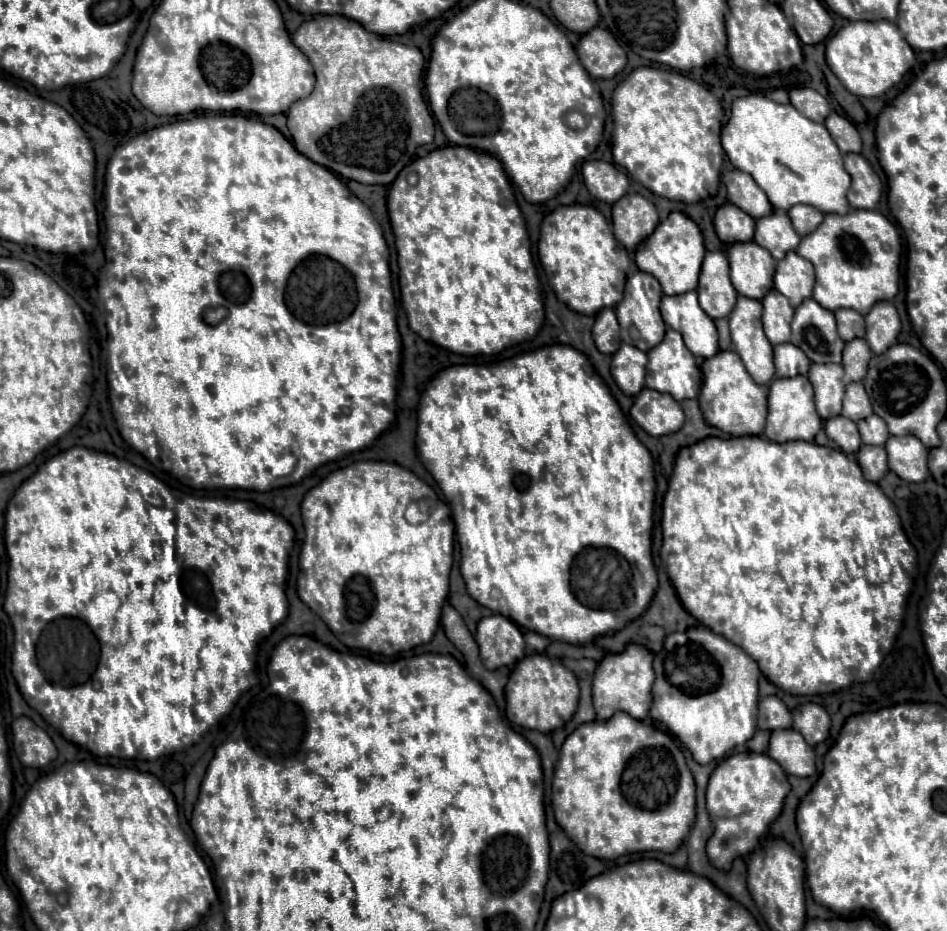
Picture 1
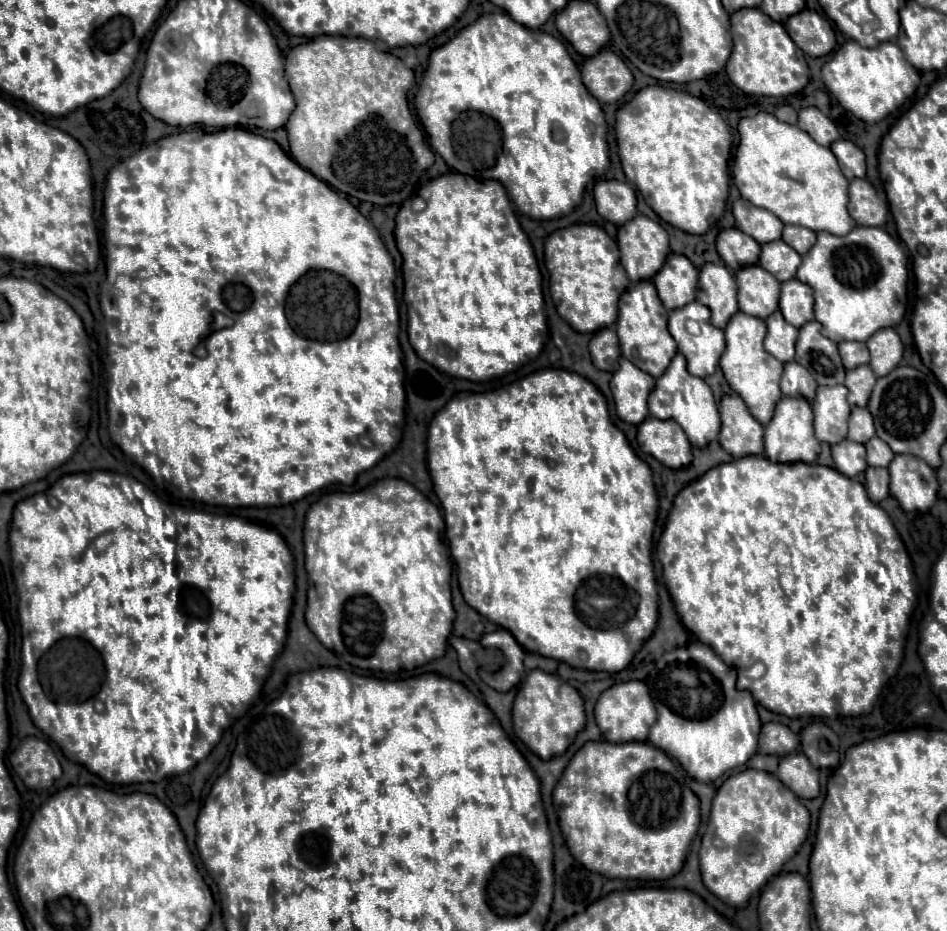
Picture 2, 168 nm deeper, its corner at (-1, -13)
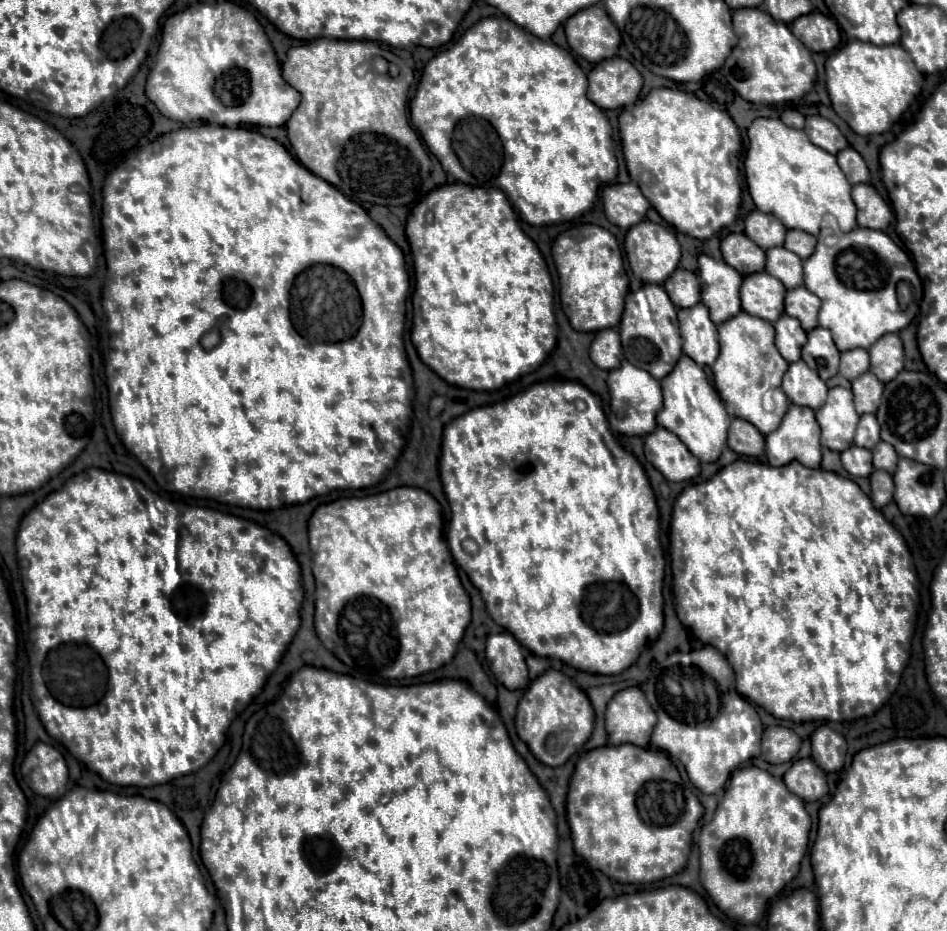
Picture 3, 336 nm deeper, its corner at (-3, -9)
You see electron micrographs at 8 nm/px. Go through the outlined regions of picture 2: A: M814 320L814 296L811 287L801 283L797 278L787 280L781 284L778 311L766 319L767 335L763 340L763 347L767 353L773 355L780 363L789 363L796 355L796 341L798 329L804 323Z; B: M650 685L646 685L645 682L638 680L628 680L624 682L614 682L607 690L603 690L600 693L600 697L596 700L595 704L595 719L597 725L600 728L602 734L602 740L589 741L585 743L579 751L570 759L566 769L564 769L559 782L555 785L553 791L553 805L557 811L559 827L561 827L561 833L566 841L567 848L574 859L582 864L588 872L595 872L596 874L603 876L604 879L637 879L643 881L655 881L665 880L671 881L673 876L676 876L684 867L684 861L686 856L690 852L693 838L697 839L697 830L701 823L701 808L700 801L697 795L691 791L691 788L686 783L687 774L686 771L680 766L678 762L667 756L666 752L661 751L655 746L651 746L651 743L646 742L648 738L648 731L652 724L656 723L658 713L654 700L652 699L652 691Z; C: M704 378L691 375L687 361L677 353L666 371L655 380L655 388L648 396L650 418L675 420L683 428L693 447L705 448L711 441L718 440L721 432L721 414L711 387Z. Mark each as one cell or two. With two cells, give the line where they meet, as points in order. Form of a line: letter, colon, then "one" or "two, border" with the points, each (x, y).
A: two, border (778, 310), (786, 320), (797, 330)
B: two, border (602, 740), (629, 742), (634, 739), (645, 742)
C: one

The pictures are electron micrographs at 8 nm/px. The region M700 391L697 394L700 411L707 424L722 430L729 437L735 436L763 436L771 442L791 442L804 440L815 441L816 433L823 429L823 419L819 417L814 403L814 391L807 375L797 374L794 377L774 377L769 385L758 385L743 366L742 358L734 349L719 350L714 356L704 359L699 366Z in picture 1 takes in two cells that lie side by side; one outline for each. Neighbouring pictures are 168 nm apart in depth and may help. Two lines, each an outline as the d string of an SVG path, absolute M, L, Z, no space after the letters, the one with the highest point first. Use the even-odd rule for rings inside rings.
M734 349L719 350L714 356L704 359L699 370L701 384L697 399L707 424L719 428L729 437L762 436L767 419L769 385L754 382Z
M807 375L794 377L774 377L767 390L767 419L763 437L771 442L815 441L816 433L823 429L823 419L819 417L814 403L814 391Z

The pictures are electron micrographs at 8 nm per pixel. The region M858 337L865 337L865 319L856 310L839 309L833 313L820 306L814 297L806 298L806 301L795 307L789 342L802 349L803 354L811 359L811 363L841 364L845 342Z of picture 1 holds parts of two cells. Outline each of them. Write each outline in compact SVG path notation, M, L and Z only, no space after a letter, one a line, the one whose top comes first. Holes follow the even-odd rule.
M814 297L806 298L795 307L789 342L802 349L811 363L842 362L845 343L837 332L836 317Z
M839 309L834 311L837 322L837 332L845 343L854 338L865 337L865 319L856 310Z

